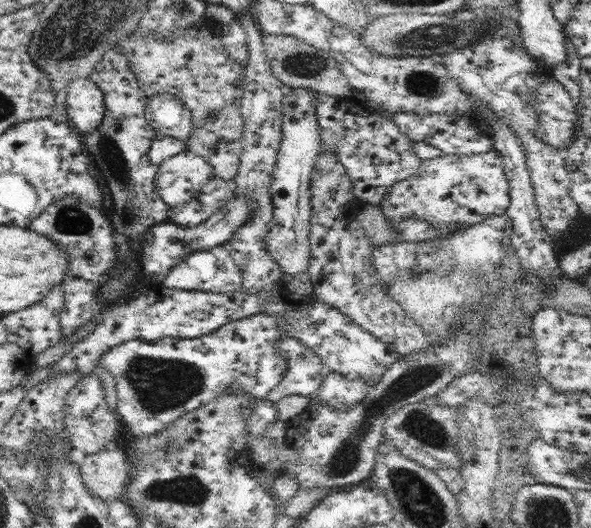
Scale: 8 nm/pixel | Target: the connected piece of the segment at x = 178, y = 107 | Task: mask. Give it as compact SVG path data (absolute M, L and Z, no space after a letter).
M170 93L150 97L144 116L152 128L164 136L187 141L193 131L191 110L176 95Z

